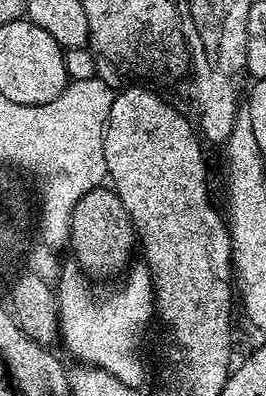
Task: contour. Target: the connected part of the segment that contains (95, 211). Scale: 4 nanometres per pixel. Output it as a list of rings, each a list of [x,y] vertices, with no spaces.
[[[99,185],[75,205],[70,222],[69,250],[74,254],[74,261],[90,275],[105,276],[114,269],[126,269],[136,242],[130,215],[112,187]]]

